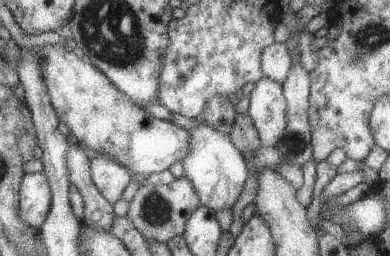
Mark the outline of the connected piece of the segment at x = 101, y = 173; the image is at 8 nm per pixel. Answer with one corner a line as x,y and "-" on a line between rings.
105,153
92,155
91,170
99,192
112,204
121,200
124,190
135,178
129,167

